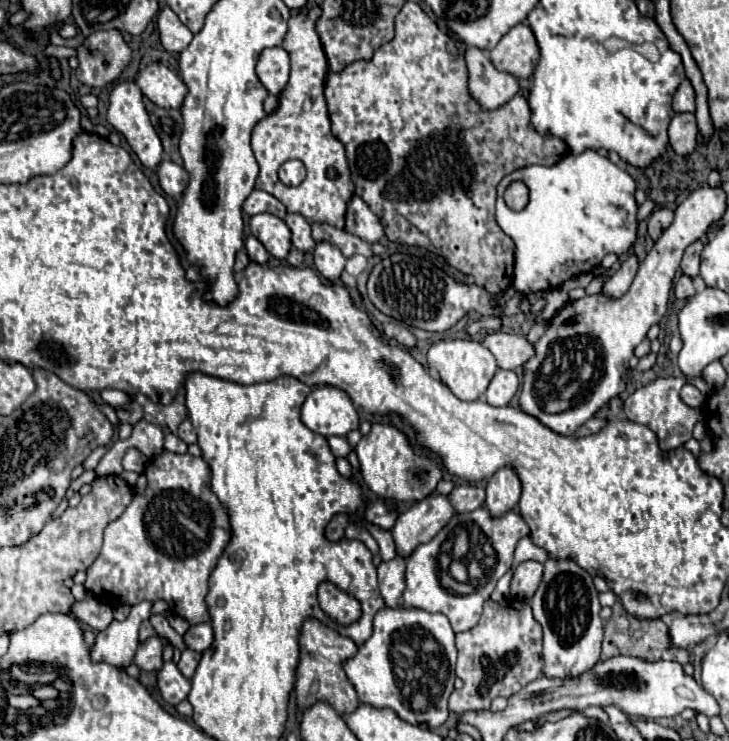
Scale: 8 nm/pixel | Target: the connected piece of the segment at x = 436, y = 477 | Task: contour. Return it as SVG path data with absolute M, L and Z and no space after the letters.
M372 423L370 433L360 439L354 451L360 459L360 475L364 483L378 497L396 501L422 501L442 481L442 469L438 459L430 455L416 455L408 437L388 423Z

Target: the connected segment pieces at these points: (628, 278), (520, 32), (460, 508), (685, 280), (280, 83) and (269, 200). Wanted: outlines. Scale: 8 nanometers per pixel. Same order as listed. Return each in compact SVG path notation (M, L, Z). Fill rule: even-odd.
M630 255L630 257L622 263L622 267L620 267L608 281L604 281L604 285L602 285L602 295L610 297L610 299L622 297L622 295L630 289L632 281L634 281L634 277L636 277L636 271L638 271L638 259L636 259L636 255Z
M526 23L512 27L490 51L490 61L498 71L512 73L518 79L528 79L538 63L538 45L530 27Z
M468 483L468 485L454 487L454 491L448 497L450 497L450 501L458 513L468 513L468 511L474 511L474 509L484 505L486 491L482 485Z
M682 275L678 281L676 281L676 285L674 285L674 295L676 295L676 299L688 299L688 297L692 297L696 291L694 291L694 287L692 287L692 279L688 277L688 275Z
M282 47L262 51L256 65L256 75L268 93L280 95L280 91L286 87L288 73L290 73L290 59Z
M254 189L248 195L248 199L244 201L242 209L248 215L258 215L258 213L272 213L276 217L284 217L286 215L286 207L276 197L272 197L266 191L260 191L260 189Z

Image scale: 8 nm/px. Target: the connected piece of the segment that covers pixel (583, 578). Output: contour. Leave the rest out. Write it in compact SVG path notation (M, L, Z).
M548 559L544 563L544 577L538 587L538 591L532 597L532 611L534 619L542 625L544 631L544 675L546 677L580 677L594 665L594 661L600 661L600 649L602 649L602 637L604 637L604 621L600 619L600 603L598 603L598 591L592 585L592 577L580 569L572 559Z

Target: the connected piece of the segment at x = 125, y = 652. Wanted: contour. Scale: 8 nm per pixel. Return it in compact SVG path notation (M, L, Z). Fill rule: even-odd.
M140 601L132 607L128 619L124 621L124 629L114 629L114 621L108 629L100 631L96 635L96 645L92 647L90 655L92 661L106 661L114 667L126 667L138 647L138 627L142 621L146 621L152 613L150 601Z

